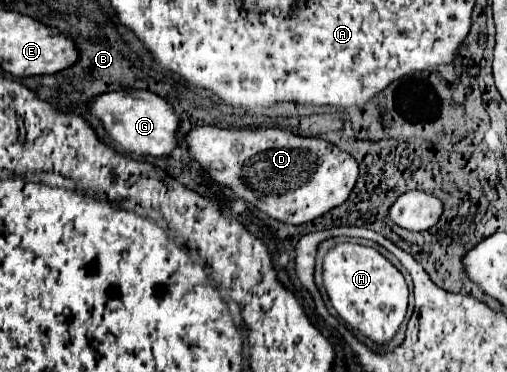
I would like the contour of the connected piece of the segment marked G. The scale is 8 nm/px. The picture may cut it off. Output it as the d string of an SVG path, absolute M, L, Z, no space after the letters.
M119 90L101 94L91 100L91 116L99 118L105 124L107 134L125 154L169 156L177 148L181 116L173 110L173 106L165 98L149 90Z

